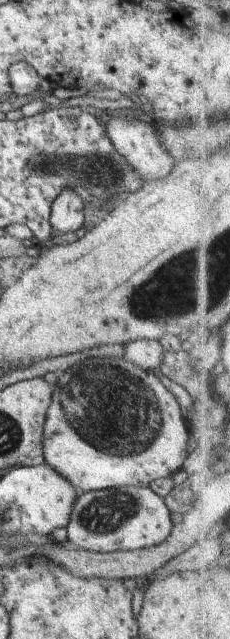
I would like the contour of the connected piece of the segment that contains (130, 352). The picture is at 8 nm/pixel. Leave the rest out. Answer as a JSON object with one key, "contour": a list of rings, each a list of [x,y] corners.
{"contour":[[[133,340],[124,345],[125,360],[133,362],[142,369],[150,372],[159,372],[163,363],[165,350],[157,340]]]}

